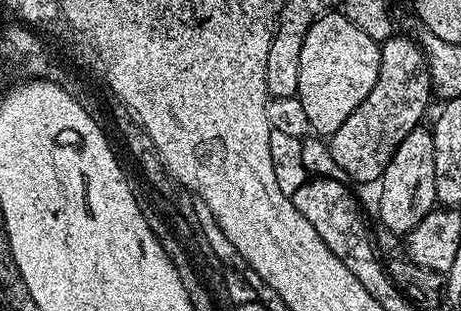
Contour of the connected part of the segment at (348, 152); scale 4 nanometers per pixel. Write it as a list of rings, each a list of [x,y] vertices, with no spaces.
[[[395,35],[381,42],[380,75],[376,75],[376,87],[368,91],[368,99],[364,99],[364,103],[360,103],[360,107],[356,107],[356,111],[352,111],[352,115],[348,115],[348,119],[344,119],[338,130],[328,137],[332,159],[340,171],[351,182],[377,182],[392,155],[396,155],[396,147],[404,143],[404,135],[423,124],[422,116],[430,101],[430,72],[422,50],[406,35]]]

